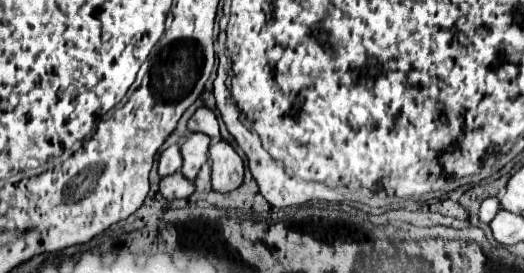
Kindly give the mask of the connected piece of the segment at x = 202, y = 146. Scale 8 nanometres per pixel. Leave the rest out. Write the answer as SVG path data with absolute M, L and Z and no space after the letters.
M188 134L186 142L182 142L180 148L182 148L184 164L180 172L188 180L194 180L200 168L208 162L208 144L210 144L210 138L206 134Z

